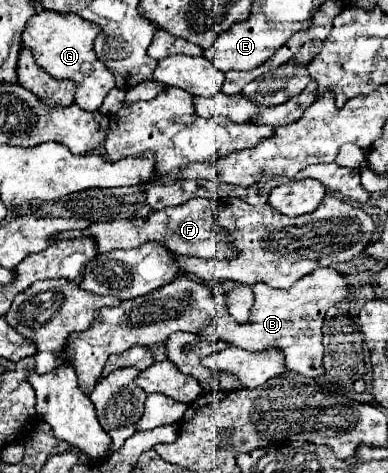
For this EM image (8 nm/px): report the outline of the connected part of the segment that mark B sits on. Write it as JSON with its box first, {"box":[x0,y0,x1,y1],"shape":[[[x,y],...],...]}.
{"box":[200,268,350,378],"shape":[[[316,268],[312,274],[306,274],[304,278],[300,278],[300,282],[296,282],[288,290],[270,288],[264,282],[254,284],[252,290],[254,290],[254,310],[252,318],[246,324],[240,324],[234,318],[218,318],[212,322],[212,326],[204,328],[200,334],[210,342],[222,340],[240,346],[244,350],[266,350],[268,346],[276,346],[286,354],[288,370],[308,378],[324,374],[322,366],[324,314],[330,306],[336,306],[338,302],[348,298],[350,290],[346,274],[340,274],[334,268]]]}

